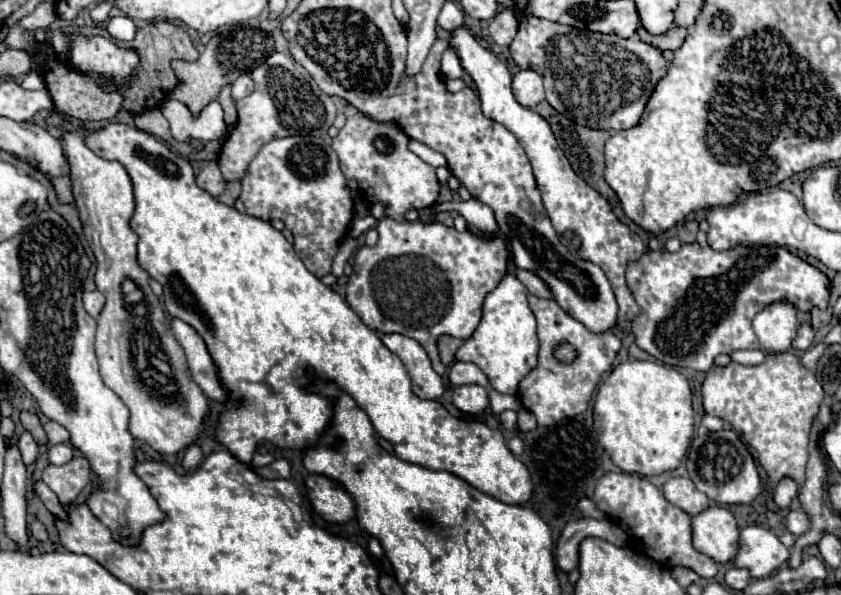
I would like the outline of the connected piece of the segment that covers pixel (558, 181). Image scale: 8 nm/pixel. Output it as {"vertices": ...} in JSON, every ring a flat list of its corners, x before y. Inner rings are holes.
{"vertices":[[466,26,454,28,450,32,448,44,450,44,450,50,456,52,464,72,468,72,470,78,474,80,474,84,480,92,482,112,486,114,486,118,506,126,516,136,520,146,526,150,534,176,536,176,536,182,538,182,538,190,540,190,544,208,552,220,554,230,576,246,580,258,590,260,604,270,604,274,612,282,612,288,614,288,614,294,616,294,616,300,620,306,618,320,632,322,634,318,638,318,640,308,638,308,634,296,630,294,630,288,626,286,626,268,630,262,640,260,640,256,646,252,644,244,640,244,640,248,636,248,630,228,620,224,618,218,614,216,610,204,592,186,588,186,580,176,576,176,576,172,570,168,570,162,566,160,564,152,560,150,560,146,550,130,550,124,532,108,526,108,516,102,512,88,510,88,512,76,506,70,506,64,500,62,490,50,480,46,478,40,470,34,470,30]]}

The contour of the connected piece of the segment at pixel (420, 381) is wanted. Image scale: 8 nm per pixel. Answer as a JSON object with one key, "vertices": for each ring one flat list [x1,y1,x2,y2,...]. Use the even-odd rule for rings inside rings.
{"vertices":[[382,334,382,342,402,360,412,380,412,392,418,398,436,400,442,396,442,378,432,370,426,350,414,342,414,338,406,338,404,334]]}

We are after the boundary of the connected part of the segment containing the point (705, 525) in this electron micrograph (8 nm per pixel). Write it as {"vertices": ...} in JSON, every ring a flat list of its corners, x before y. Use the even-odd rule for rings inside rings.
{"vertices":[[710,506,692,518,694,548,720,564,728,564,738,554,740,532,736,518,720,506]]}

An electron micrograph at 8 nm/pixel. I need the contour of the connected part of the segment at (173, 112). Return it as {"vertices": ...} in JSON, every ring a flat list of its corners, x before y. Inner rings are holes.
{"vertices":[[166,98,162,104,162,114,170,122,172,136,178,142,186,142,188,138,208,142,218,140,226,132,226,124,222,118,222,106,218,102,210,102,202,108,198,116,190,112,188,106,184,106,178,100]]}

